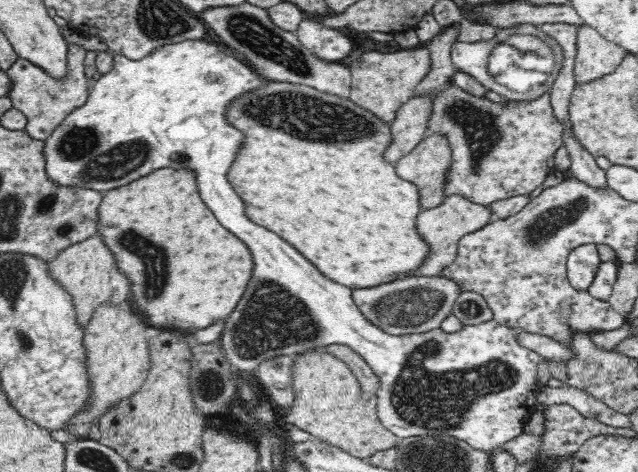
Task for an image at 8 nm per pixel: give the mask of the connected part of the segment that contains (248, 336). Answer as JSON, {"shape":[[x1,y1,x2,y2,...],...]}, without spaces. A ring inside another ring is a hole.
{"shape":[[202,40,163,45,141,60,129,60,117,53,112,59,113,68,90,87,87,102,69,112,43,141,45,174,59,186,99,192,125,186,159,168,185,168,195,174,195,186,207,208,217,216,221,226,241,238,253,254,253,274,247,290,235,310,223,318,225,328,218,338,231,366,253,371,261,362,277,356,305,355,315,348,344,344,357,352,378,376,380,385,373,393,376,411,381,424,399,440,413,436,453,435,468,442,475,450,489,452,524,431,531,412,540,409,536,401,539,392,537,365,543,357,519,344,517,338,524,331,522,328,509,327,493,319,478,325,463,325,454,333,445,332,439,326,422,333,390,334,361,313,353,299,352,288,327,278,277,234,271,234,243,216,243,202,233,188,225,184,225,174,244,134,225,121,225,104,239,94,247,94,251,88,263,86,266,81,263,77,225,54,225,48,221,50,219,46],[157,134,163,134,163,144,157,142]]}

